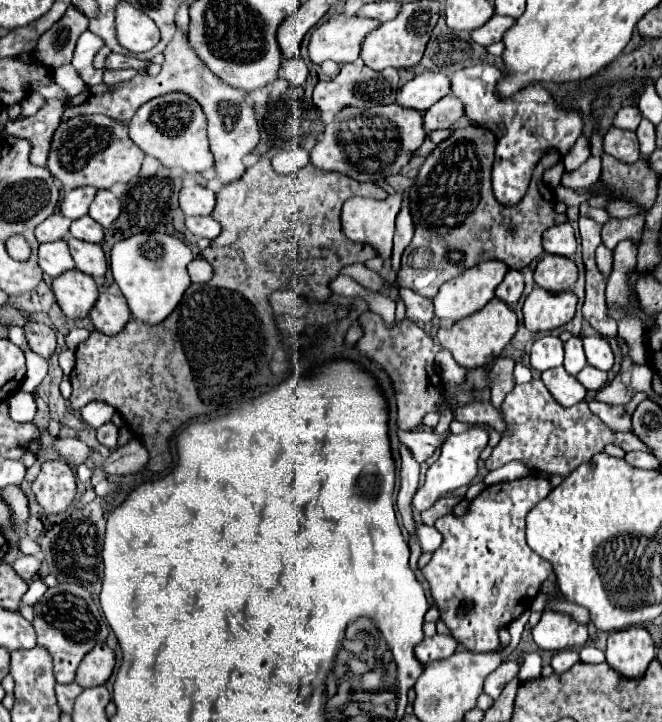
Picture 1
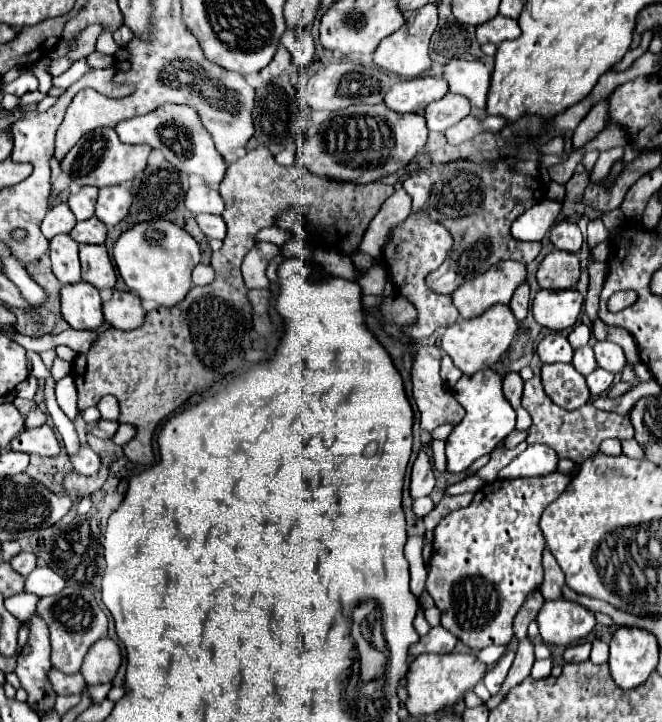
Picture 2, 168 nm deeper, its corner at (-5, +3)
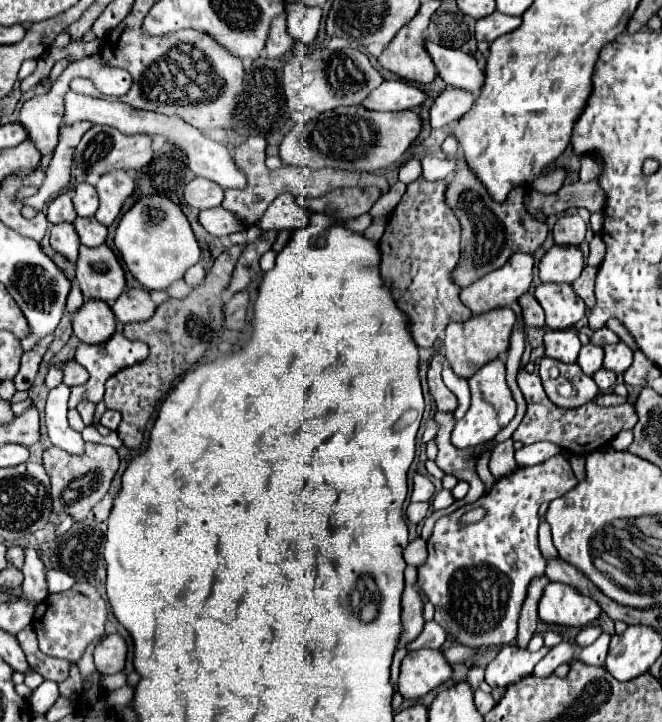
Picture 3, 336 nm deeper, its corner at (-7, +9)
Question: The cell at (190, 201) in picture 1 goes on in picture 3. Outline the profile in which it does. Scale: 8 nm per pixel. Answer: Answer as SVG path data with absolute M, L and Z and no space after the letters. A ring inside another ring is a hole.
M195 177L193 181L189 181L185 185L183 195L185 195L185 201L197 209L219 207L223 201L223 189L217 183L211 183L209 179L203 179L203 177Z

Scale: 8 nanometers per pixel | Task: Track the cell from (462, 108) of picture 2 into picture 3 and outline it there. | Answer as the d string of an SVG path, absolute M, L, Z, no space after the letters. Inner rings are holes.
M465 89L443 91L431 107L431 127L447 127L459 121L471 107L475 95Z

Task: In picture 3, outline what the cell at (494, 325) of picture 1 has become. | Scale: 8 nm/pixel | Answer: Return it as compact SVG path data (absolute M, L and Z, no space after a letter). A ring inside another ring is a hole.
M501 307L495 311L487 311L487 315L473 315L469 321L463 323L449 323L445 329L445 357L455 371L455 375L469 379L473 373L477 373L485 363L497 359L499 355L509 351L509 335L515 325L517 317L509 307Z

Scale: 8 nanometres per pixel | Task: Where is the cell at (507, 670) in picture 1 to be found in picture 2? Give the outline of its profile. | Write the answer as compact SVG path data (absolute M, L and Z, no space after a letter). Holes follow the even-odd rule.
M507 651L507 653L505 653L489 671L487 671L483 683L485 683L485 687L489 689L491 695L497 693L497 689L501 689L501 683L505 681L511 663L513 663L513 651Z

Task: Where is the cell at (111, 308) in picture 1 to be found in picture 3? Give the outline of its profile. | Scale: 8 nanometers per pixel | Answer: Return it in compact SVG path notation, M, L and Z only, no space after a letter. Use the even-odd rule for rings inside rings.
M129 289L113 303L111 309L121 323L137 323L151 319L157 305L147 289Z

